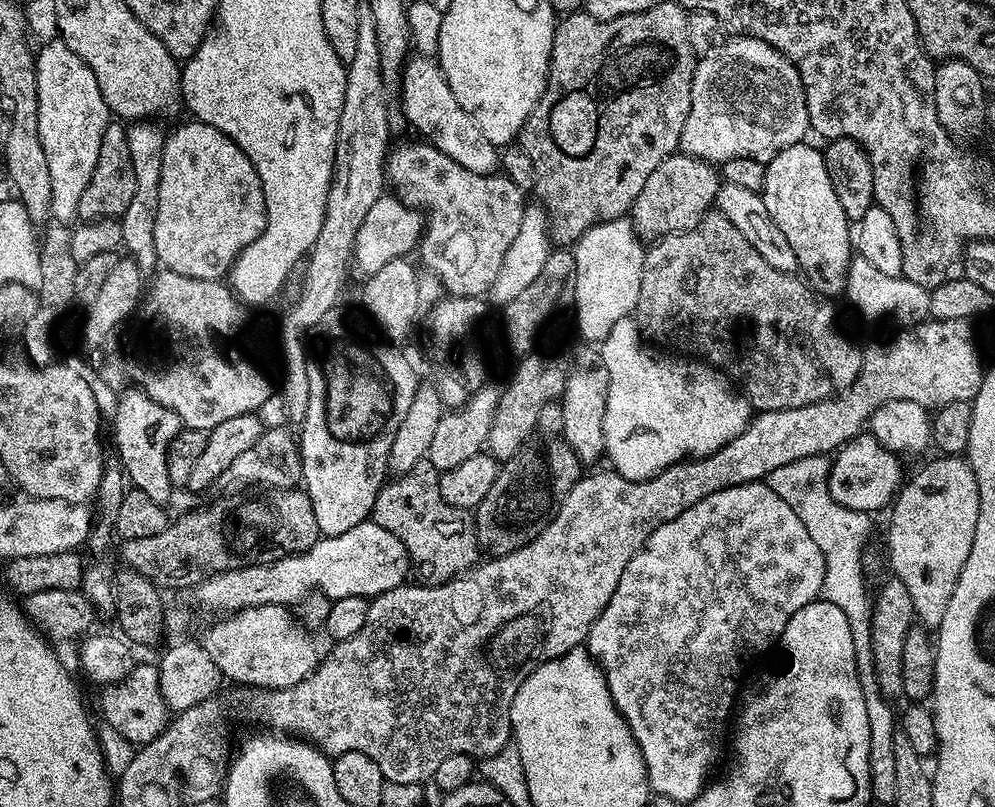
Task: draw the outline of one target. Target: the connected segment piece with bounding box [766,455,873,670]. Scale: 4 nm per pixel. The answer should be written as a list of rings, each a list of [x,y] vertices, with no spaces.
[[[827,455],[798,458],[796,462],[786,462],[784,466],[778,466],[778,470],[768,475],[766,483],[770,490],[774,490],[774,494],[778,494],[778,498],[782,498],[782,502],[786,502],[786,506],[790,506],[790,510],[794,510],[794,514],[798,514],[798,519],[802,526],[806,526],[810,538],[814,538],[818,550],[822,550],[822,558],[826,562],[826,574],[821,588],[823,599],[834,602],[834,606],[838,606],[838,610],[846,614],[846,622],[850,622],[850,638],[854,638],[856,667],[864,670],[872,662],[872,613],[870,588],[868,592],[867,586],[864,585],[864,547],[872,536],[873,517],[867,512],[850,510],[834,502],[828,489],[829,467],[830,460]]]

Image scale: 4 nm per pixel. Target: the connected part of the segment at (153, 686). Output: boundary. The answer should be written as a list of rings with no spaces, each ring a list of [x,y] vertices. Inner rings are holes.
[[[137,663],[126,678],[117,684],[110,684],[99,689],[100,712],[111,731],[122,734],[133,746],[143,746],[157,740],[170,723],[170,709],[162,698],[160,689],[160,669],[155,663]]]

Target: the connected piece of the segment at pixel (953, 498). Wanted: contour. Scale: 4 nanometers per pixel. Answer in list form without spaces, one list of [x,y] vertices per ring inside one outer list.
[[[940,454],[936,458],[937,460],[930,461],[925,468],[918,469],[913,474],[912,481],[910,481],[910,476],[907,483],[896,493],[890,505],[892,517],[888,520],[888,564],[892,567],[891,575],[898,582],[902,582],[902,586],[906,586],[906,591],[910,594],[915,619],[928,630],[939,629],[942,618],[948,612],[946,605],[950,603],[950,594],[954,594],[954,586],[958,586],[958,574],[962,574],[962,566],[966,566],[966,558],[970,558],[970,546],[974,546],[974,530],[978,526],[978,482],[974,470],[968,465],[967,459],[961,458],[959,455]]]

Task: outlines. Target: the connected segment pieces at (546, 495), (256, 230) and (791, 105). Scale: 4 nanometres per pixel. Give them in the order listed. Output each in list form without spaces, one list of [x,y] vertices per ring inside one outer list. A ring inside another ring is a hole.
[[[556,438],[549,444],[540,444],[537,448],[525,446],[515,452],[509,460],[499,465],[499,472],[493,486],[482,498],[480,505],[474,510],[474,523],[476,534],[483,551],[489,557],[505,556],[522,546],[529,544],[535,536],[546,530],[549,522],[555,518],[560,503],[566,494],[576,484],[582,475],[582,465],[572,452],[572,447],[565,444],[563,439]]]
[[[189,119],[189,124],[176,128],[165,135],[165,149],[162,150],[162,176],[159,183],[158,216],[154,225],[154,248],[157,251],[159,263],[165,269],[174,274],[182,274],[186,278],[198,278],[199,280],[223,281],[231,273],[232,264],[240,257],[242,250],[262,234],[266,226],[266,202],[262,194],[262,182],[256,173],[256,167],[246,158],[246,154],[233,142],[222,130],[218,130],[209,124],[203,124],[201,120]]]
[[[732,36],[710,50],[710,54],[697,59],[696,67],[692,69],[690,114],[686,114],[686,126],[682,126],[681,153],[708,161],[713,166],[722,166],[730,158],[754,158],[767,162],[782,149],[801,143],[807,137],[804,135],[809,135],[802,78],[791,67],[779,68],[751,56],[748,47],[753,47],[753,44],[751,36]]]

